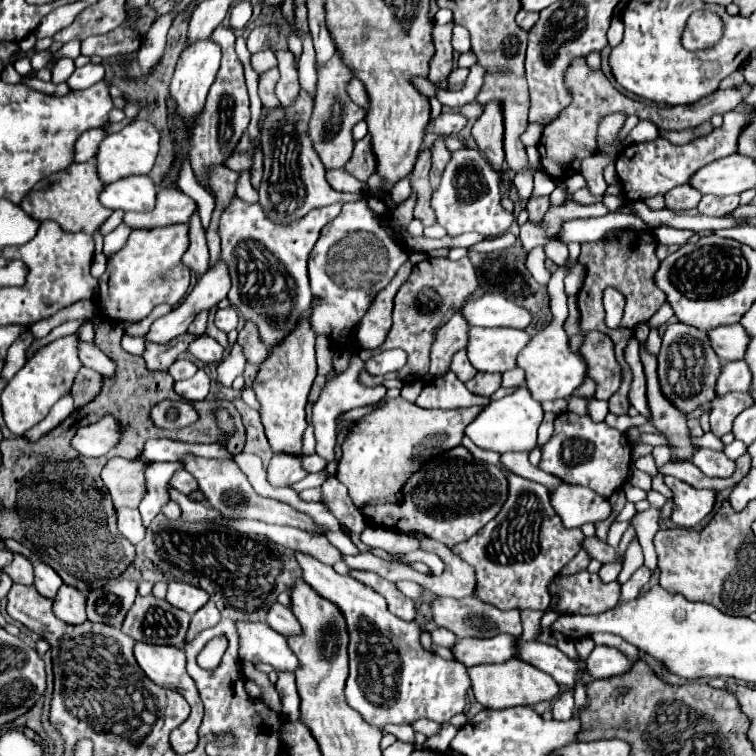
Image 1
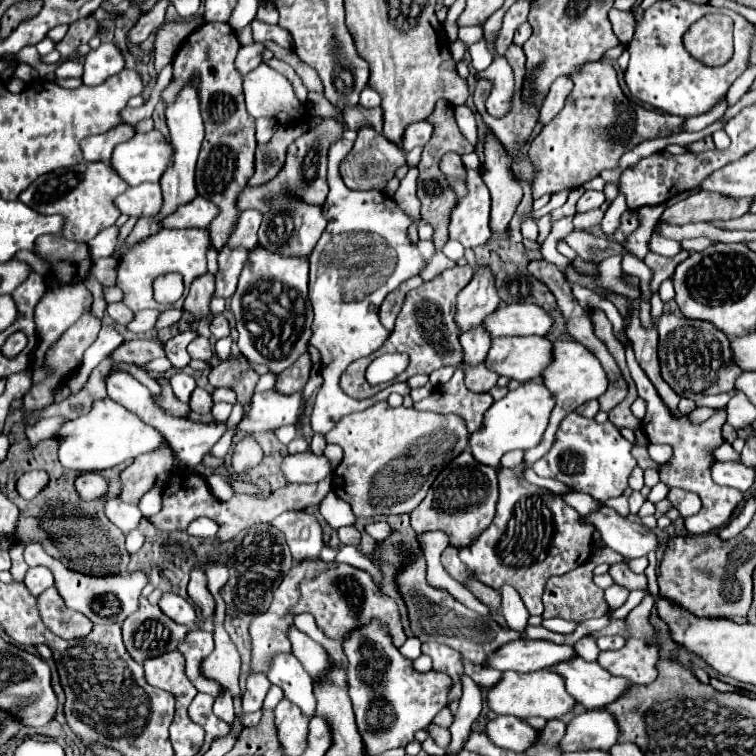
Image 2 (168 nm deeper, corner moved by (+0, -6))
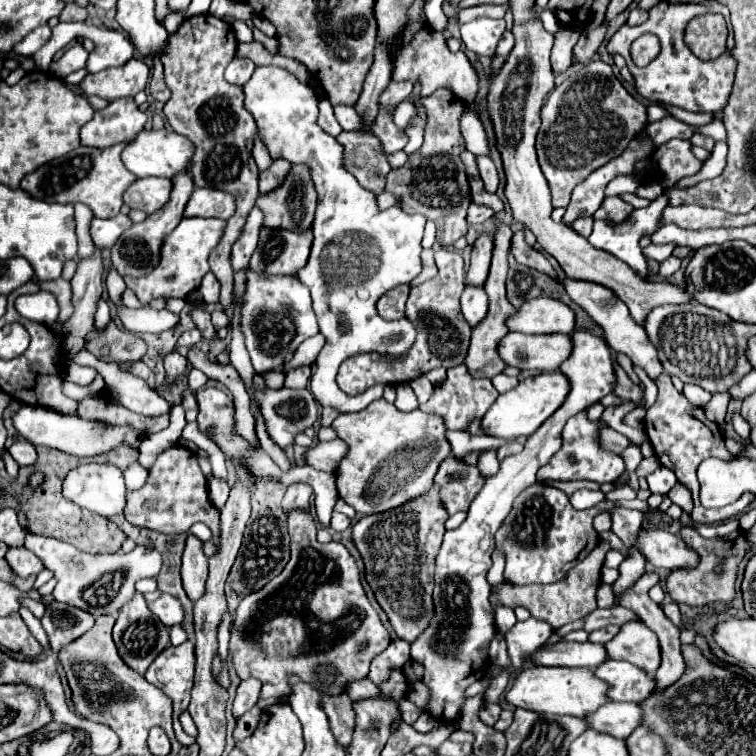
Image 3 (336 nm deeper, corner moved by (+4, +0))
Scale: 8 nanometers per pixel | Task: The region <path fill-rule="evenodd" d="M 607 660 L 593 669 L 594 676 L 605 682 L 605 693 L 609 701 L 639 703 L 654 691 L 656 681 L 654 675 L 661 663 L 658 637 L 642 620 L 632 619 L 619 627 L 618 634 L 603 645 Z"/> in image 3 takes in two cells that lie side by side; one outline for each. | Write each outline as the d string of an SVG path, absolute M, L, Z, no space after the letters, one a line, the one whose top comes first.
M639 619L622 624L618 634L603 646L607 659L632 663L650 677L654 677L661 663L658 637Z
M607 659L593 669L594 676L605 682L609 701L639 703L654 691L656 681L634 664Z

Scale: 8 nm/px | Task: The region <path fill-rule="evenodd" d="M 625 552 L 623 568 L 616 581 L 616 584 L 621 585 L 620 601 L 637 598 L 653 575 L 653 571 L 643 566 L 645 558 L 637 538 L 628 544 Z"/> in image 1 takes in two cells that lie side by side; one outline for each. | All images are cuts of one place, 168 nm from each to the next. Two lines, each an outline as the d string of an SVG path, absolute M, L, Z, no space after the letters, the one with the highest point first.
M634 538L628 544L628 548L625 552L626 553L623 554L625 558L623 568L616 581L616 584L619 585L625 584L626 581L628 581L629 578L631 578L630 576L632 576L634 572L638 570L638 568L642 567L645 561L643 550L640 547L640 543L637 540L637 538Z
M643 566L638 568L636 572L625 584L621 585L620 601L627 601L628 599L637 598L640 595L642 588L651 580L653 571L649 571L648 567Z

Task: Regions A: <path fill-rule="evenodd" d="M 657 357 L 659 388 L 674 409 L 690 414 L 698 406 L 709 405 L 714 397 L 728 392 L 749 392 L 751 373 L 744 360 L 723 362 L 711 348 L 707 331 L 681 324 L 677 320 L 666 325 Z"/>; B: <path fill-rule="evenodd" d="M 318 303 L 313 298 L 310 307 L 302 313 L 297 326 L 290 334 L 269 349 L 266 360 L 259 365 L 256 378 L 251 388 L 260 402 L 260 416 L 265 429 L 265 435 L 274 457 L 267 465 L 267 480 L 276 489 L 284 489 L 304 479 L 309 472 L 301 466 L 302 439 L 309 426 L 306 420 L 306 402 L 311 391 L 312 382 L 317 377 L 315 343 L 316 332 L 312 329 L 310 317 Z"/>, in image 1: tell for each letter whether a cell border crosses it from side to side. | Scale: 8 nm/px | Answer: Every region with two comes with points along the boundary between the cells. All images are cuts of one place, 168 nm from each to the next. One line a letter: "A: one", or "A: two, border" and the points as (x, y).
A: two, border (723, 362), (720, 365), (715, 380), (715, 396)
B: two, border (274, 454), (281, 452), (300, 457)

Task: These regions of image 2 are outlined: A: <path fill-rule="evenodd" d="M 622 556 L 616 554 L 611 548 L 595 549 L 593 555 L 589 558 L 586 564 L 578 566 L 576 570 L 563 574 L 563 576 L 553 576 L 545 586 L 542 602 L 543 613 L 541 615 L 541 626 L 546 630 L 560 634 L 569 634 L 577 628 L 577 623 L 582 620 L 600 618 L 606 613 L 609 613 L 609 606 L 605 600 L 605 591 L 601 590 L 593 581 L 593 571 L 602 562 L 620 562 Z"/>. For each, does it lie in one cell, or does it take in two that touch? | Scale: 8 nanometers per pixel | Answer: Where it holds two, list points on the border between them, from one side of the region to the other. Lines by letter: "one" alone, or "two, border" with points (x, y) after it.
A: two, border (542, 619), (562, 617), (566, 620), (577, 622)

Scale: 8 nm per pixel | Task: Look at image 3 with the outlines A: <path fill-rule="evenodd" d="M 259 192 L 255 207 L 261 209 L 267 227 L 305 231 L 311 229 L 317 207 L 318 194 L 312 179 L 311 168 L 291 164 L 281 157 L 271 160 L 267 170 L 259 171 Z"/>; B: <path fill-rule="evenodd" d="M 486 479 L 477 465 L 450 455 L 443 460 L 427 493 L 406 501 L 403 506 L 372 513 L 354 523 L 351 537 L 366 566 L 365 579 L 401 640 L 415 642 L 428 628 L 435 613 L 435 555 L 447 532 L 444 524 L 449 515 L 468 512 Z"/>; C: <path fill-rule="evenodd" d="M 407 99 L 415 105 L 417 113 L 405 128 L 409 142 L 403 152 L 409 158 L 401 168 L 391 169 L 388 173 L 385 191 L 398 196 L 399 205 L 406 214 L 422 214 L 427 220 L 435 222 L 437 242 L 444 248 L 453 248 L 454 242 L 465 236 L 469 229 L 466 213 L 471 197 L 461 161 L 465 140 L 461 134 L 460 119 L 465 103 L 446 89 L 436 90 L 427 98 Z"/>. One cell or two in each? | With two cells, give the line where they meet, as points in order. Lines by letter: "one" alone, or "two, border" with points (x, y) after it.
A: two, border (291, 164), (288, 173), (280, 183), (272, 190), (266, 191), (263, 194), (260, 193)
B: two, border (434, 483), (438, 489), (438, 499), (448, 515)
C: two, border (415, 105), (419, 104), (422, 107), (426, 120), (422, 142), (408, 156)

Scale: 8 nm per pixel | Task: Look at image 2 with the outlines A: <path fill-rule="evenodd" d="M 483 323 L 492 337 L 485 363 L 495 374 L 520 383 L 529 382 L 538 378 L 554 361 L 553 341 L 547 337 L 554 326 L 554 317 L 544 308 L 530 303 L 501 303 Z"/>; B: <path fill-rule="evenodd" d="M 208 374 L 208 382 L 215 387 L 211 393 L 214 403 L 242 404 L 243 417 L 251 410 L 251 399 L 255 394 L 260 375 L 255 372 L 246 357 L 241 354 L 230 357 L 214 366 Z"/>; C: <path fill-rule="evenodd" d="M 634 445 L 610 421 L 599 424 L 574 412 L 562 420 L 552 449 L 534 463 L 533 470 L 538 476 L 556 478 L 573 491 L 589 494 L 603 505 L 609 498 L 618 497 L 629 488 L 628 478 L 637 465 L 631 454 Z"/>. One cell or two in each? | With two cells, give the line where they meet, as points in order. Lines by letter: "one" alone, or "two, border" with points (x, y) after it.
A: two, border (492, 337), (532, 334), (546, 337)
B: two, border (215, 388), (218, 386), (230, 388), (237, 400)
C: one

